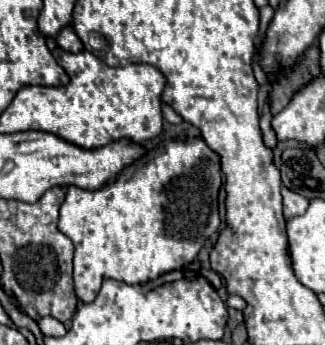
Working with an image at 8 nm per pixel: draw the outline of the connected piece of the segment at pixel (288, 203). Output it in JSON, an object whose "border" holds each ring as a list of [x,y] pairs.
{"border":[[[281,187],[281,195],[283,195],[283,215],[285,219],[291,219],[291,217],[297,217],[297,215],[303,215],[309,201],[303,199],[301,195],[295,195],[293,191],[287,191],[287,187]]]}

